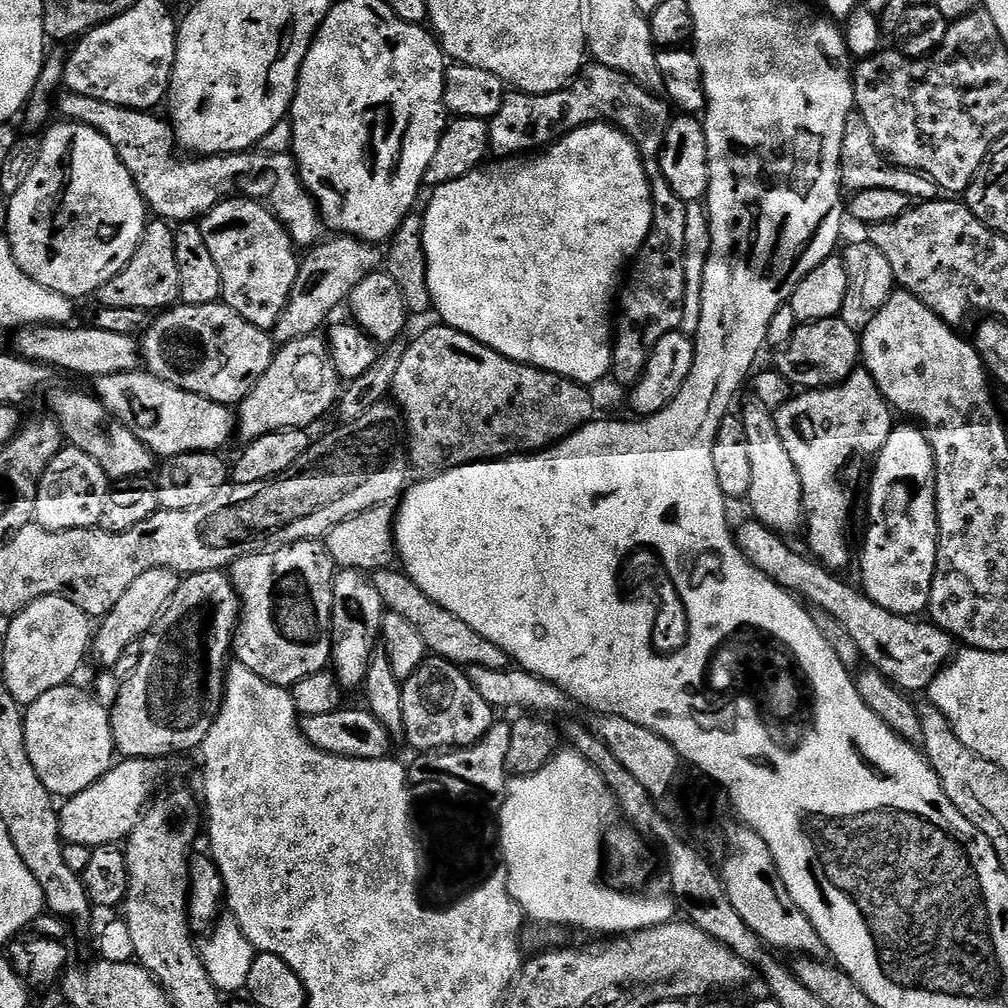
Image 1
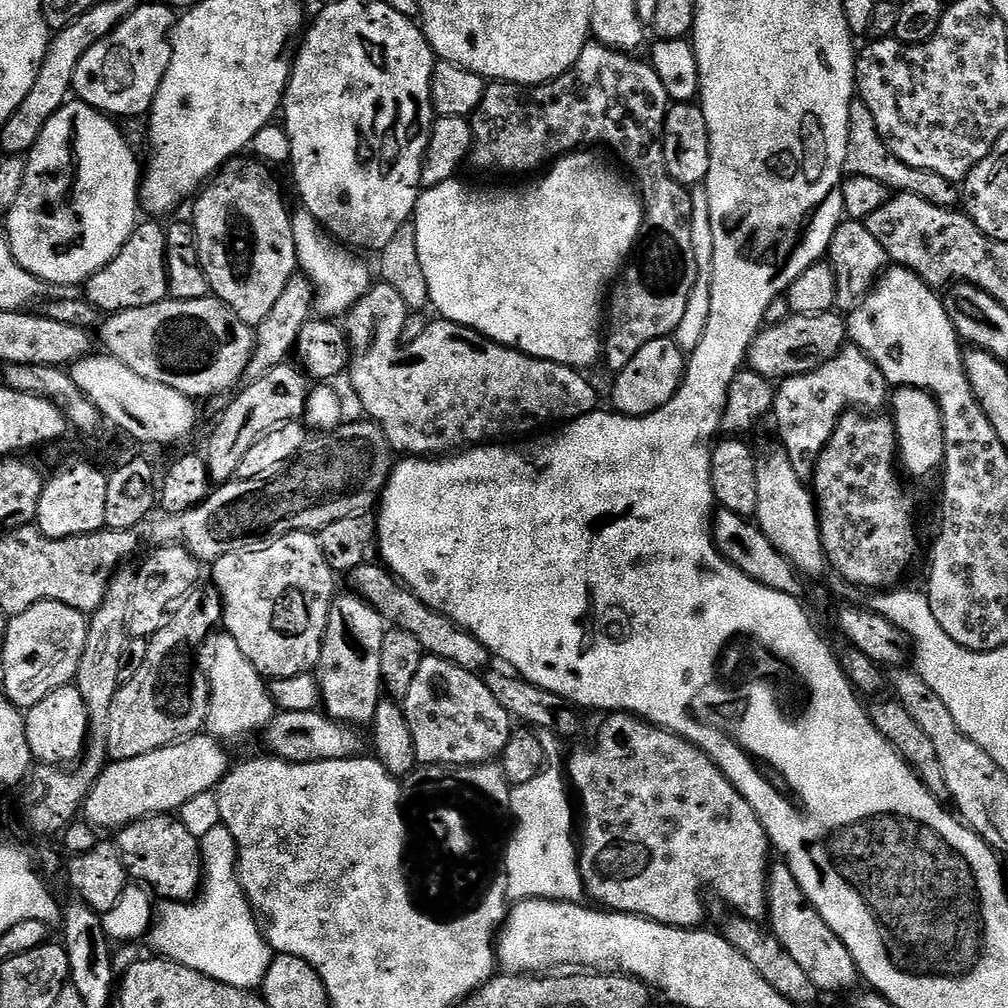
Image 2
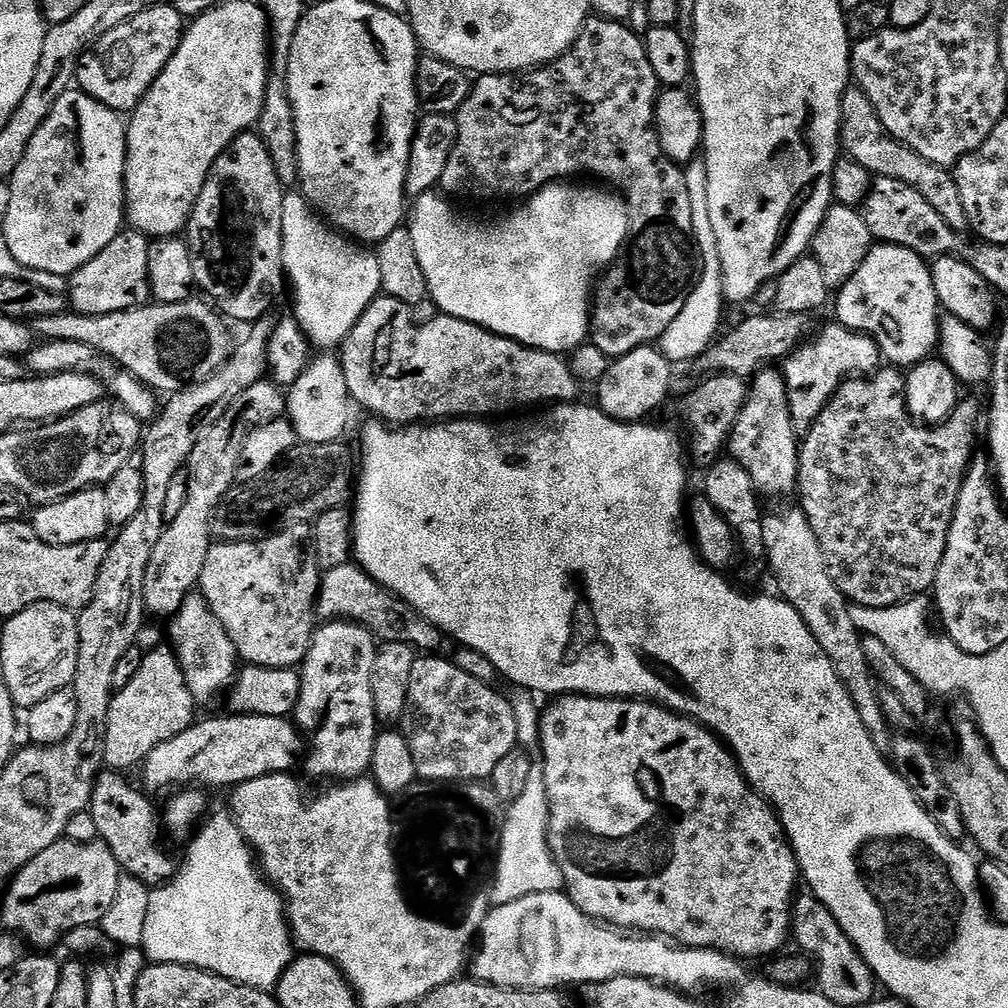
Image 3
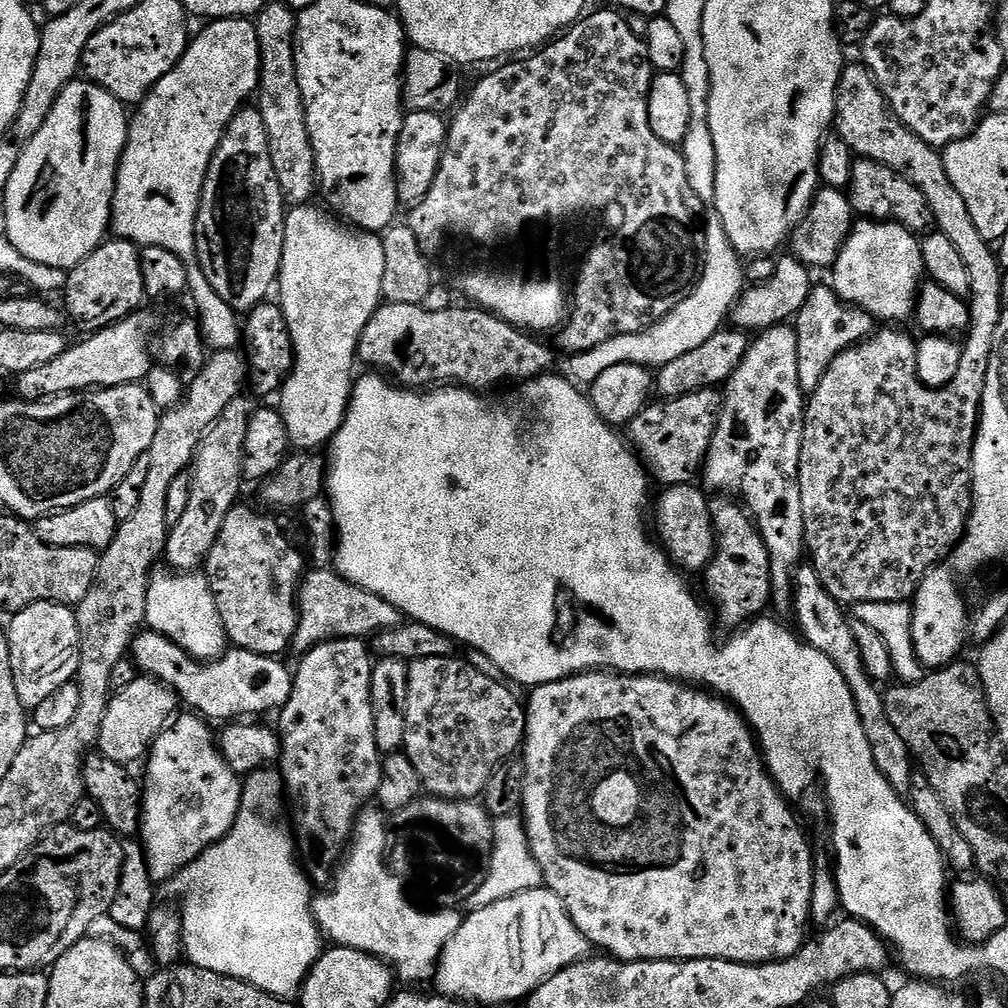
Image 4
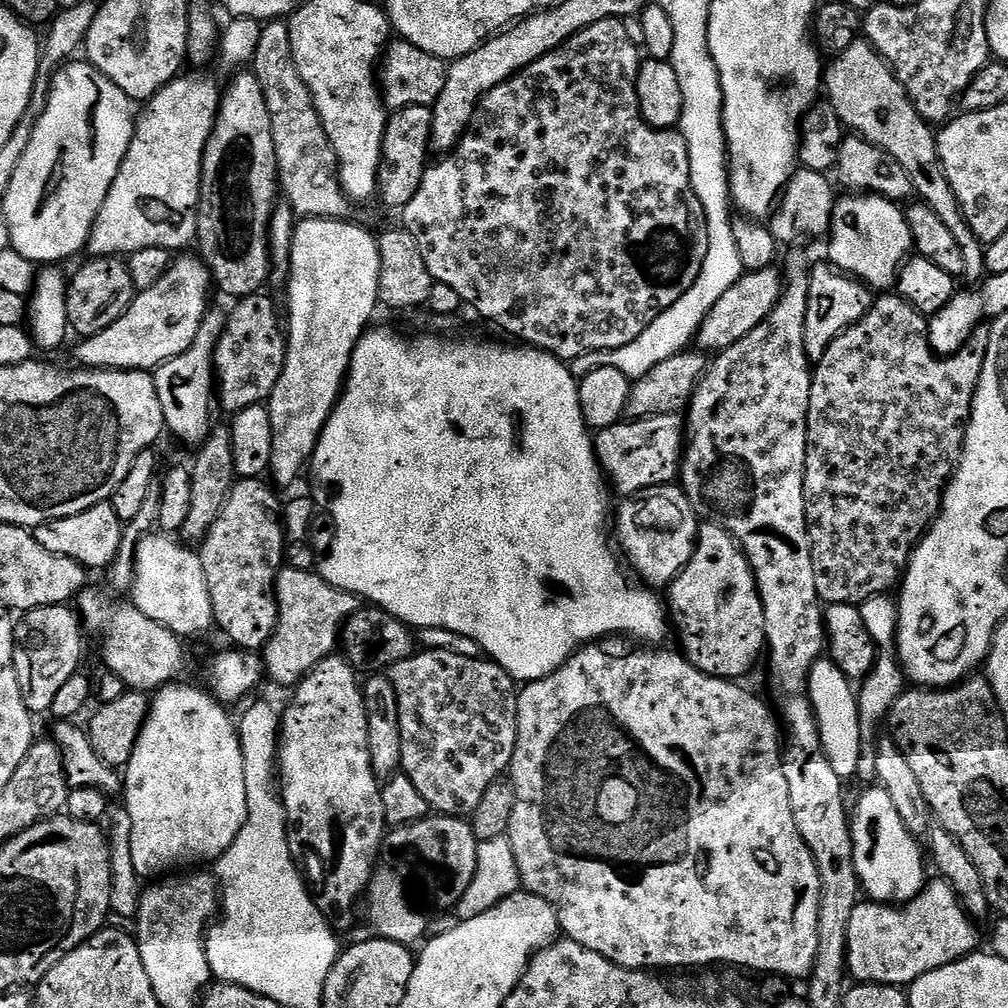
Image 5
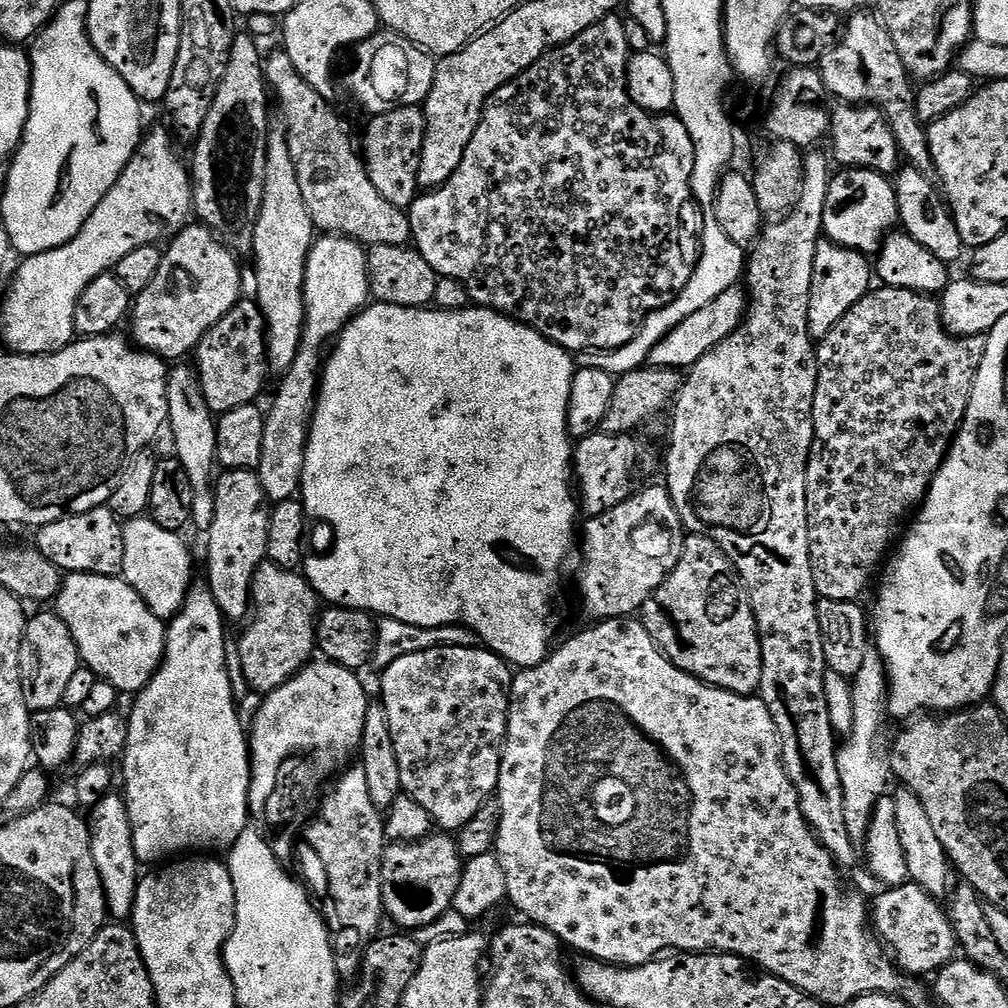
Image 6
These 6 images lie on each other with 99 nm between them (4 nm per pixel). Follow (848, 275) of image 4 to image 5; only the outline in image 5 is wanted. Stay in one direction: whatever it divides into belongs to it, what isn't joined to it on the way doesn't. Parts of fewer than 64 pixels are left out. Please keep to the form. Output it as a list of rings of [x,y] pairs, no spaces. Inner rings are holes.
[[[875,194],[841,195],[832,207],[832,226],[827,240],[829,256],[827,259],[839,271],[856,277],[860,283],[868,285],[872,290],[891,289],[895,285],[896,277],[900,274],[901,266],[914,248],[908,217],[902,211],[901,205]]]

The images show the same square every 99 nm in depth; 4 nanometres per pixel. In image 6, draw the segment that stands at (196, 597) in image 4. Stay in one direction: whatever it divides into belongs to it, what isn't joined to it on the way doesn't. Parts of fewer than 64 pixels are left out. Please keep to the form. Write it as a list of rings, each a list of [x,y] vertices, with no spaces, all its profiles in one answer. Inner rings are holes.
[[[137,518],[124,524],[126,558],[122,579],[134,586],[146,606],[150,606],[150,610],[154,610],[154,614],[165,622],[180,611],[193,583],[192,556],[184,545],[184,538],[170,530],[162,530],[162,526],[158,526],[151,518]]]

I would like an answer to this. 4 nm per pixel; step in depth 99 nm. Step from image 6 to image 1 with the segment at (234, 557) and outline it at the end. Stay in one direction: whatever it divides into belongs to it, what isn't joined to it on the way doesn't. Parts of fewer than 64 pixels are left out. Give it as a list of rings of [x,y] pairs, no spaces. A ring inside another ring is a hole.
[[[300,540],[296,544],[273,548],[270,552],[259,552],[258,554],[243,556],[232,563],[230,575],[232,577],[232,585],[236,587],[236,593],[240,596],[240,626],[236,629],[234,637],[234,656],[239,664],[246,666],[254,674],[258,674],[258,678],[289,690],[298,682],[302,682],[302,678],[310,678],[310,674],[318,674],[329,667],[332,658],[332,607],[334,606],[332,578],[334,565],[323,543],[315,540]]]

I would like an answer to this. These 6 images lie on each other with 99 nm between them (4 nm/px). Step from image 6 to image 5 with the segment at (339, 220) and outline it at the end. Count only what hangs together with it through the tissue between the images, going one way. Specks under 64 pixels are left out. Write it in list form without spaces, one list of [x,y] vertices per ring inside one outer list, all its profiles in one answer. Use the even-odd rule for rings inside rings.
[[[283,19],[267,21],[261,27],[250,68],[262,86],[266,110],[270,110],[278,188],[286,202],[300,218],[338,220],[347,217],[350,201],[340,187],[336,155],[330,146],[330,138],[326,138],[324,123],[314,106],[310,90],[306,82],[302,82],[302,74],[298,74],[294,50],[290,46],[290,30]]]

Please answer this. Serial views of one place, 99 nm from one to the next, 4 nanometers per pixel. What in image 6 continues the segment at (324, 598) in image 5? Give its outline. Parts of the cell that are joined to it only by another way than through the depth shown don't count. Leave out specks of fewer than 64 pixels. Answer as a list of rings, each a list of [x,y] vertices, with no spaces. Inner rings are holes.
[[[271,562],[258,566],[252,576],[250,619],[243,625],[244,633],[241,634],[240,645],[236,648],[237,654],[240,655],[240,672],[251,691],[261,694],[273,692],[313,659],[312,652],[314,654],[317,651],[317,621],[321,612],[320,597],[299,571]]]

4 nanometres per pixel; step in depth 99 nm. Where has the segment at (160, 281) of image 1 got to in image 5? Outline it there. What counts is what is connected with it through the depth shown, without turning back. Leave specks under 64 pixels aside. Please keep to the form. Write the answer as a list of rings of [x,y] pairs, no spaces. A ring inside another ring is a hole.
[[[94,256],[85,259],[85,264],[68,280],[66,314],[68,326],[77,337],[87,338],[114,326],[136,296],[134,278],[130,278],[127,259],[118,256]]]

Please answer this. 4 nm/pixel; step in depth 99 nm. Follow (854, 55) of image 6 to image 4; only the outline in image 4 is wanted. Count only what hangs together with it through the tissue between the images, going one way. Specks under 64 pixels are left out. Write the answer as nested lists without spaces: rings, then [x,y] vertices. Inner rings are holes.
[[[849,63],[840,74],[838,90],[836,91],[836,118],[834,132],[850,146],[850,150],[857,157],[882,162],[882,166],[890,166],[906,182],[910,182],[918,190],[922,190],[922,198],[930,206],[935,227],[950,242],[962,257],[966,265],[966,275],[970,277],[970,299],[968,313],[970,322],[968,332],[974,334],[980,328],[980,303],[983,300],[992,300],[996,310],[1003,309],[1004,304],[1004,276],[1005,269],[1000,267],[1000,257],[997,249],[986,238],[982,238],[978,226],[974,226],[974,218],[970,218],[970,210],[958,190],[954,190],[954,182],[946,175],[944,157],[937,149],[931,148],[918,134],[911,132],[893,114],[888,106],[888,100],[878,90],[872,73],[863,63]],[[988,272],[992,276],[988,276]],[[1004,304],[1004,305],[1003,305]]]

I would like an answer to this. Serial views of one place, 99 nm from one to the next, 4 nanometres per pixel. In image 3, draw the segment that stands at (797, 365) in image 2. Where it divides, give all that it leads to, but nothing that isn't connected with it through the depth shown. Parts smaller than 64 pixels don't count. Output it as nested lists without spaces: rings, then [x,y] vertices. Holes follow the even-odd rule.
[[[777,311],[776,316],[768,316],[772,314],[758,315],[762,316],[746,317],[733,332],[726,333],[727,331],[725,331],[713,343],[712,347],[701,354],[698,367],[704,371],[704,374],[725,372],[726,374],[751,378],[769,366],[779,365],[794,349],[805,343],[813,331],[813,317],[802,312],[790,314],[789,312]]]

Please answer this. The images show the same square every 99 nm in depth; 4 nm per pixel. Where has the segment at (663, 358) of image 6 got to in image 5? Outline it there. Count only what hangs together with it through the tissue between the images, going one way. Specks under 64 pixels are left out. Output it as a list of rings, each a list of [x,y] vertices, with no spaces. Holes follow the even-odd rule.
[[[773,266],[741,276],[738,282],[734,282],[734,286],[730,286],[730,290],[726,290],[726,294],[722,294],[722,298],[718,298],[718,302],[714,302],[714,310],[706,314],[696,333],[695,343],[705,353],[719,354],[734,346],[734,342],[742,342],[750,330],[754,330],[771,314],[784,292],[785,281],[781,269],[780,272],[778,269],[779,267]]]

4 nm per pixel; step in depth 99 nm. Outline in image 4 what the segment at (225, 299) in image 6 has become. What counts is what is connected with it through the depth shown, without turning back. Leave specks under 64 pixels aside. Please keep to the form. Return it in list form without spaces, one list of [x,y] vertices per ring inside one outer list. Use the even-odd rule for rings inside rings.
[[[148,310],[133,312],[124,320],[111,324],[100,332],[91,333],[81,344],[73,343],[54,362],[46,362],[46,366],[37,366],[35,370],[26,370],[26,374],[15,377],[14,383],[21,400],[47,400],[50,396],[61,396],[67,392],[87,392],[93,388],[113,388],[123,384],[138,384],[148,379],[148,373],[153,371],[154,356],[148,353],[148,339],[157,331],[156,320]]]

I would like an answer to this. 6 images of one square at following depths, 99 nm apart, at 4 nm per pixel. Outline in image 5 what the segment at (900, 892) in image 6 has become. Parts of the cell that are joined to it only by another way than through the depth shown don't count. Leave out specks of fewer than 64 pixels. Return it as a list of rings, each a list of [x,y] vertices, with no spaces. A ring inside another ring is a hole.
[[[939,878],[929,879],[913,900],[899,906],[877,904],[875,900],[865,899],[854,906],[854,914],[850,918],[847,975],[851,979],[853,976],[857,985],[911,986],[918,978],[922,978],[922,974],[950,966],[950,962],[958,962],[962,957],[971,956],[977,951],[976,924],[977,921],[961,906],[960,899],[948,881]]]

